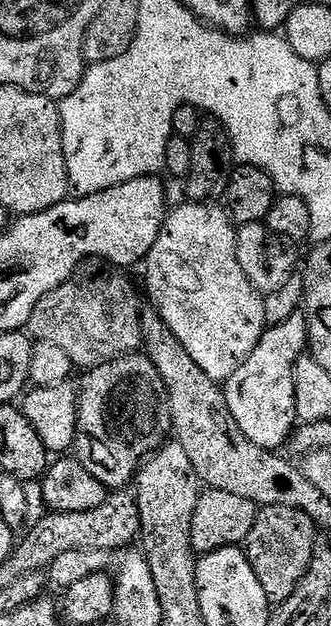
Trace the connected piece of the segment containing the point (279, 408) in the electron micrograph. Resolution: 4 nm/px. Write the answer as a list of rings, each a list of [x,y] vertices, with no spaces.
[[[298,309],[287,320],[268,326],[250,357],[224,386],[227,408],[247,440],[259,448],[280,450],[296,426],[295,364],[308,350],[307,314]]]

